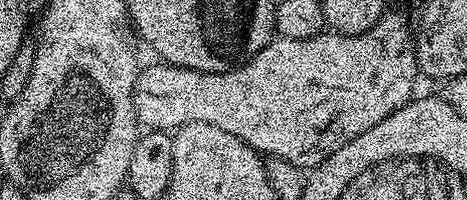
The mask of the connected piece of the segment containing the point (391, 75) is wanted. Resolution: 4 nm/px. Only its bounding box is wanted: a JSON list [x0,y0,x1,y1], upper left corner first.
[131,16,418,170]

